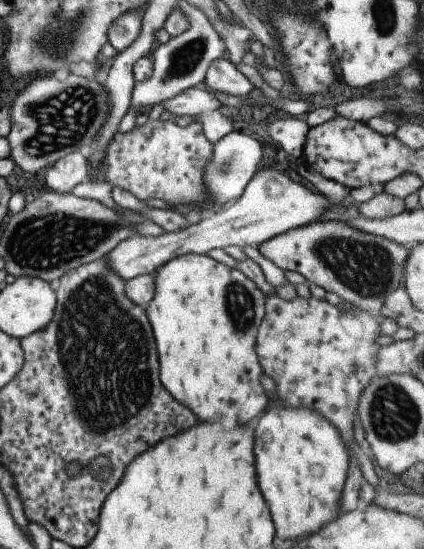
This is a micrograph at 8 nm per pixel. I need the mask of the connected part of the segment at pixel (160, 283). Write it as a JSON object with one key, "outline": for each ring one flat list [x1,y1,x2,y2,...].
{"outline":[[186,253,167,260,157,268,152,280,154,280,154,296,148,302,148,308,145,308,145,313,146,318,150,320,152,334,154,334,154,340,156,340,158,364,160,364,160,382,164,384,164,388,172,394,174,400,178,400,188,410,192,410,194,416,200,422,216,418,216,416,230,416,232,420,244,424,246,420,256,416,266,406,266,396,264,396,264,390,262,390,262,386,258,382,258,378,260,378,260,366,258,366,256,352,254,352,254,336,256,336,257,324,260,324,261,316,264,314,265,294,236,267,228,267,206,255,196,253]]}

